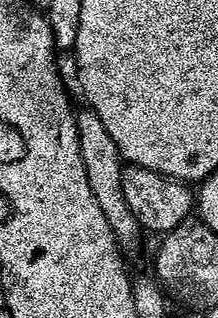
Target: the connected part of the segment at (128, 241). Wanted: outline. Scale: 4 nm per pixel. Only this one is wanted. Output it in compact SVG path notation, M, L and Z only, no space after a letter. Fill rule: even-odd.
M82 109L77 112L76 129L80 137L80 153L84 157L84 173L88 173L88 186L92 188L92 197L96 197L100 209L104 209L104 217L108 217L108 225L112 229L114 239L123 252L129 253L138 247L144 238L142 226L132 217L132 209L128 209L128 201L124 201L124 185L120 185L124 160L116 149L116 141L112 141L108 129L104 129L104 121L92 110Z

